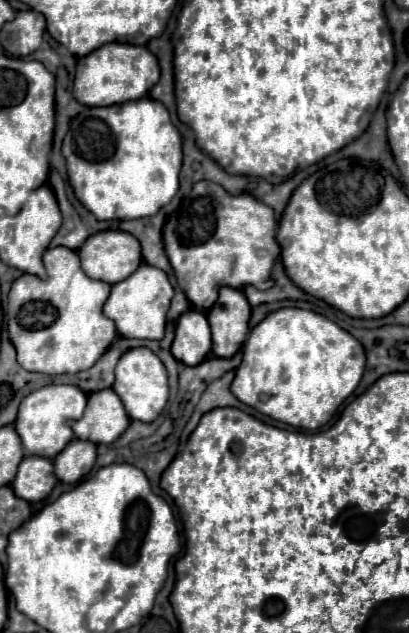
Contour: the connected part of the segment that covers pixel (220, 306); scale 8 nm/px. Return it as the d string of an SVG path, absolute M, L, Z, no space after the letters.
M222 287L218 301L208 311L212 327L212 353L216 357L232 357L248 335L250 303L240 289Z

